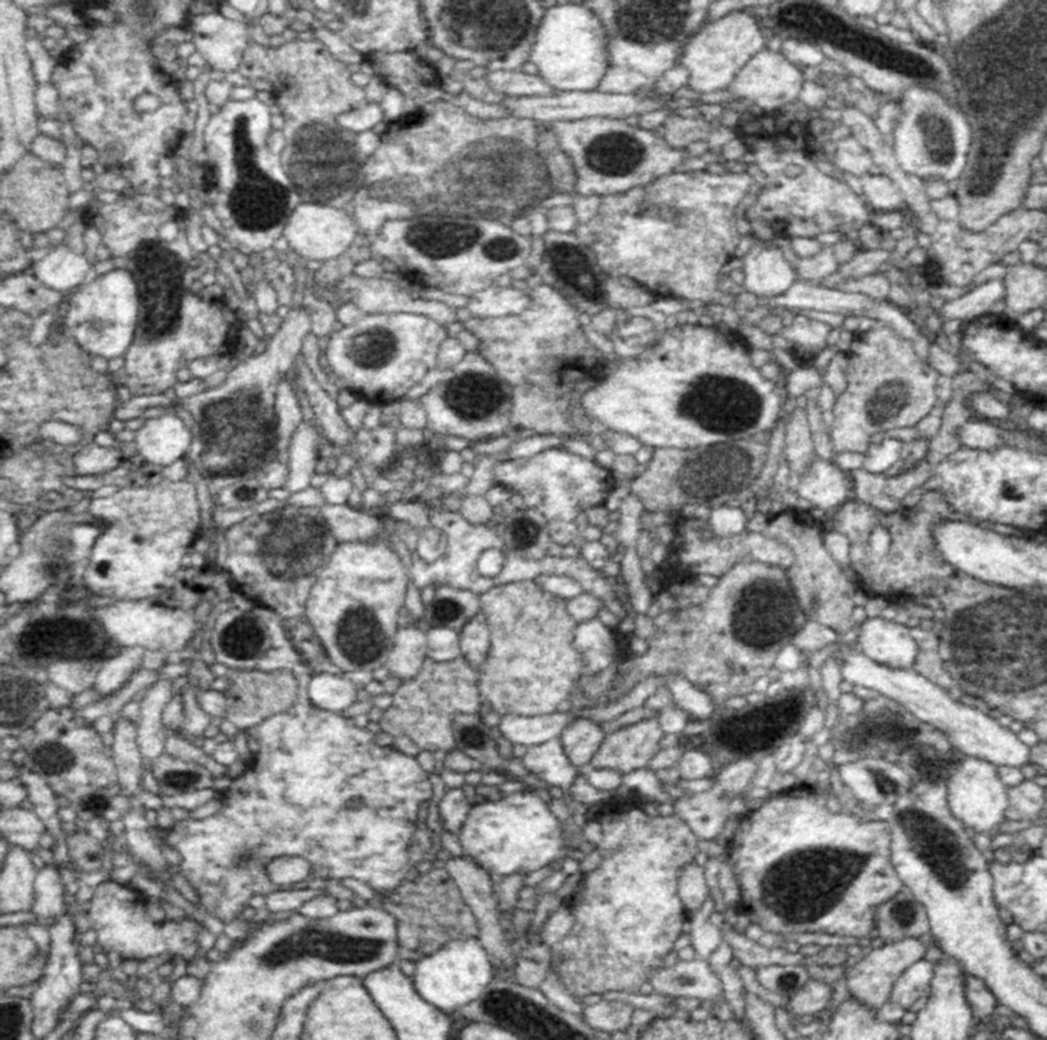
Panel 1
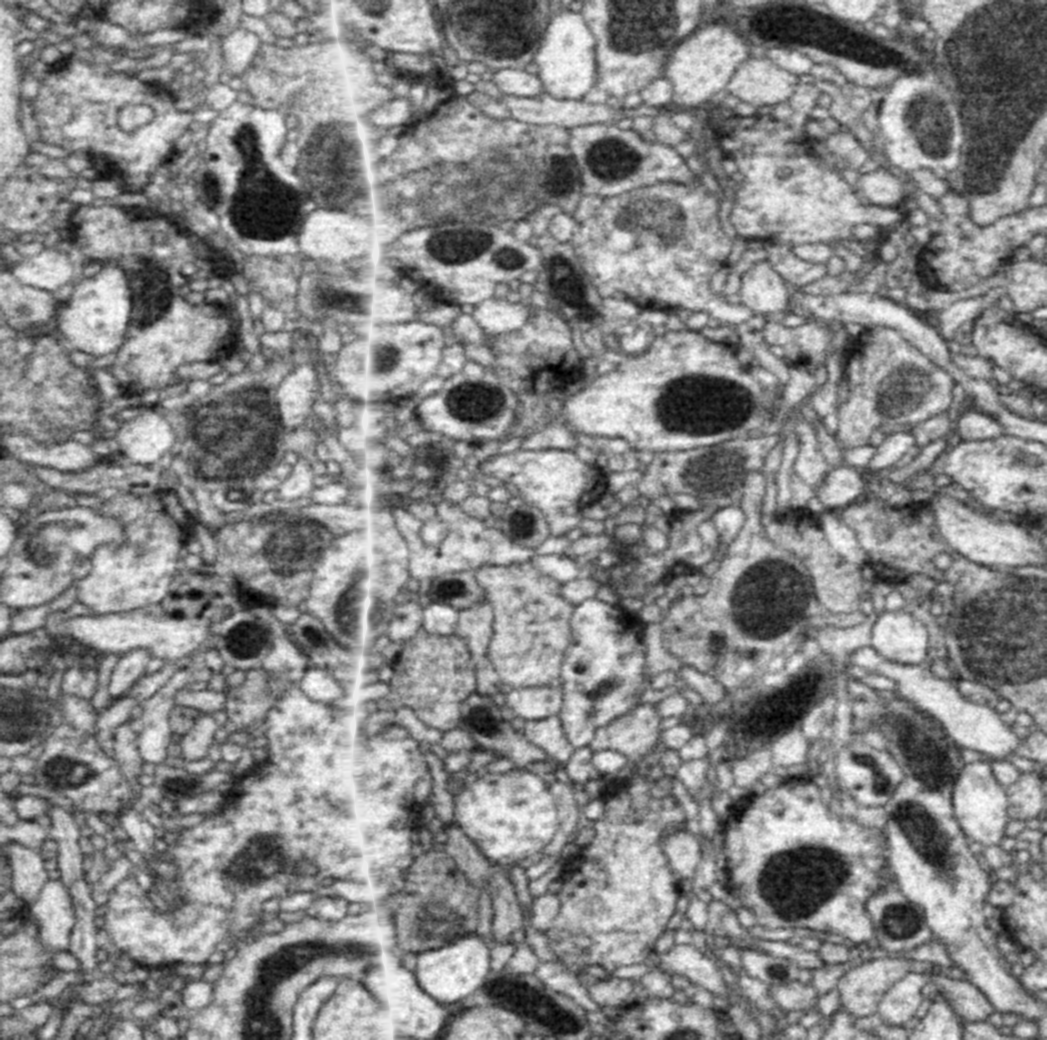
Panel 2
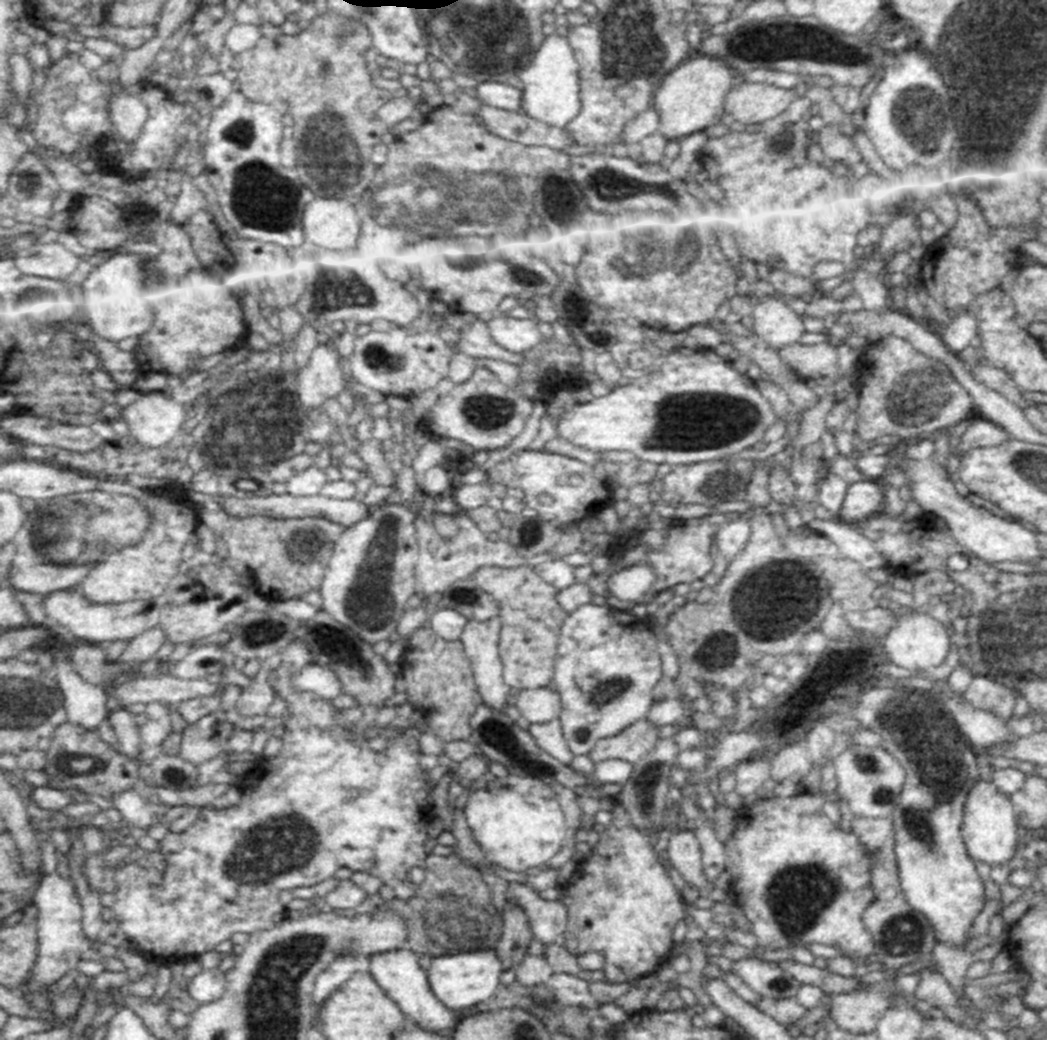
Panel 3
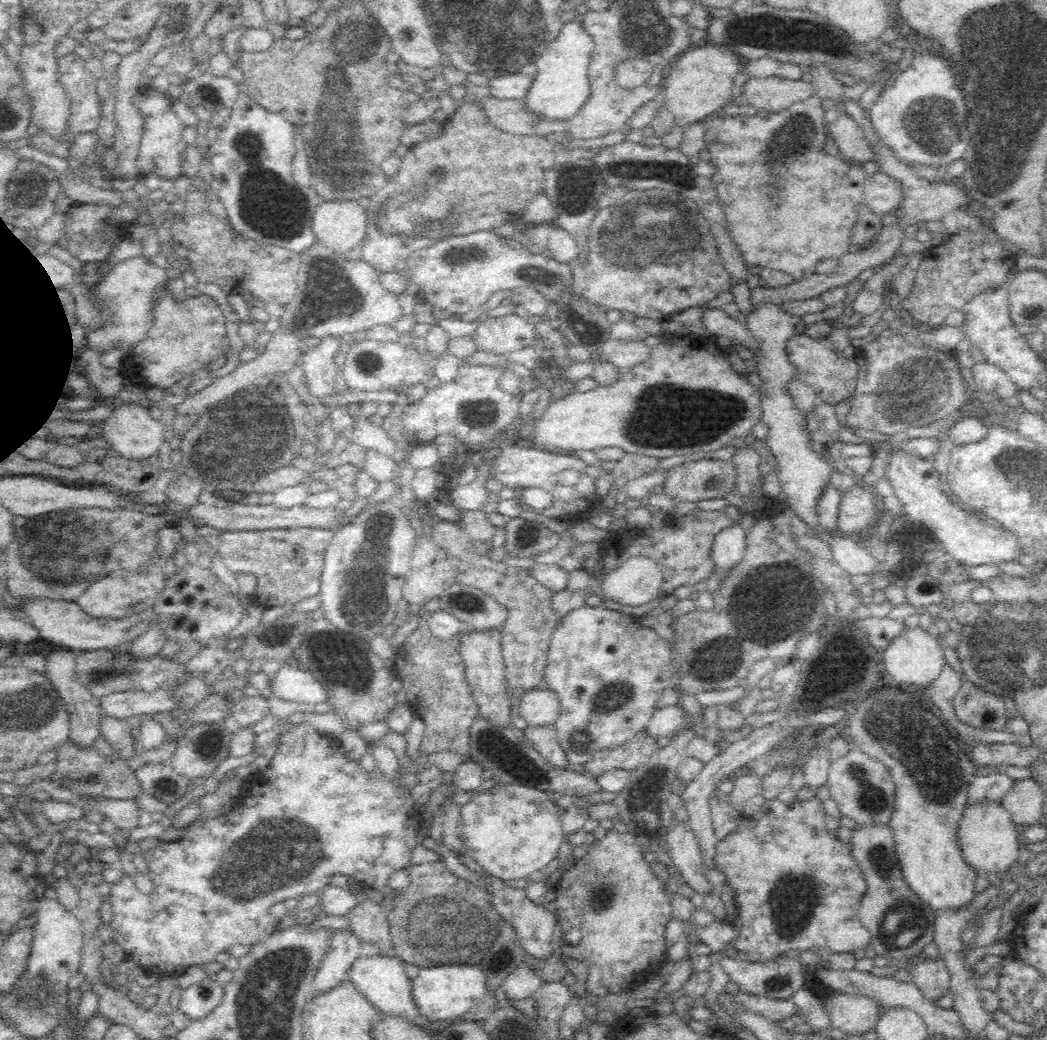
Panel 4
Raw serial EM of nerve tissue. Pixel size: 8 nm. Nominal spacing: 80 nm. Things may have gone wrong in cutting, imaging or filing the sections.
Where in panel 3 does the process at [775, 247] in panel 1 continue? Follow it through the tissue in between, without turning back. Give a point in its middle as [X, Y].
[774, 322]

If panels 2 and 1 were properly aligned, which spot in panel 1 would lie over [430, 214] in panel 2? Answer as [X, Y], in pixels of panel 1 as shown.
[418, 214]

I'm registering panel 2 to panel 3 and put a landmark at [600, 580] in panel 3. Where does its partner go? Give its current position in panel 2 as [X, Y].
[599, 576]

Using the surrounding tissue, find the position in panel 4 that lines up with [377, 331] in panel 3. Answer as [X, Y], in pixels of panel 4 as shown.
[366, 336]

